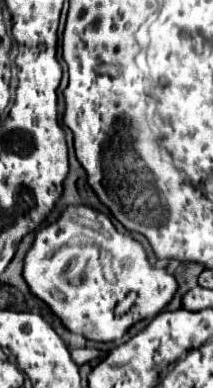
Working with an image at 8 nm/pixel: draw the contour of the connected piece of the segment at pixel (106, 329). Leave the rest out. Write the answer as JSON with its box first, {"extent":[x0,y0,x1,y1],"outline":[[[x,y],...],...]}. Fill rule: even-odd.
{"extent":[16,197,177,342],"outline":[[[60,197],[44,221],[44,224],[49,226],[37,230],[35,238],[33,232],[27,234],[20,242],[16,254],[17,252],[23,252],[23,255],[27,253],[23,260],[25,282],[29,284],[31,292],[37,298],[41,298],[53,310],[53,314],[61,318],[63,326],[69,332],[81,334],[95,342],[113,342],[121,338],[131,324],[139,320],[155,318],[171,302],[177,290],[177,282],[167,270],[151,266],[143,246],[129,234],[121,234],[113,226],[109,216],[105,216],[103,212],[91,206],[83,206],[83,204],[75,206],[75,204],[79,205],[79,202],[63,202],[63,198]],[[53,292],[61,292],[63,298],[55,298]]]}

